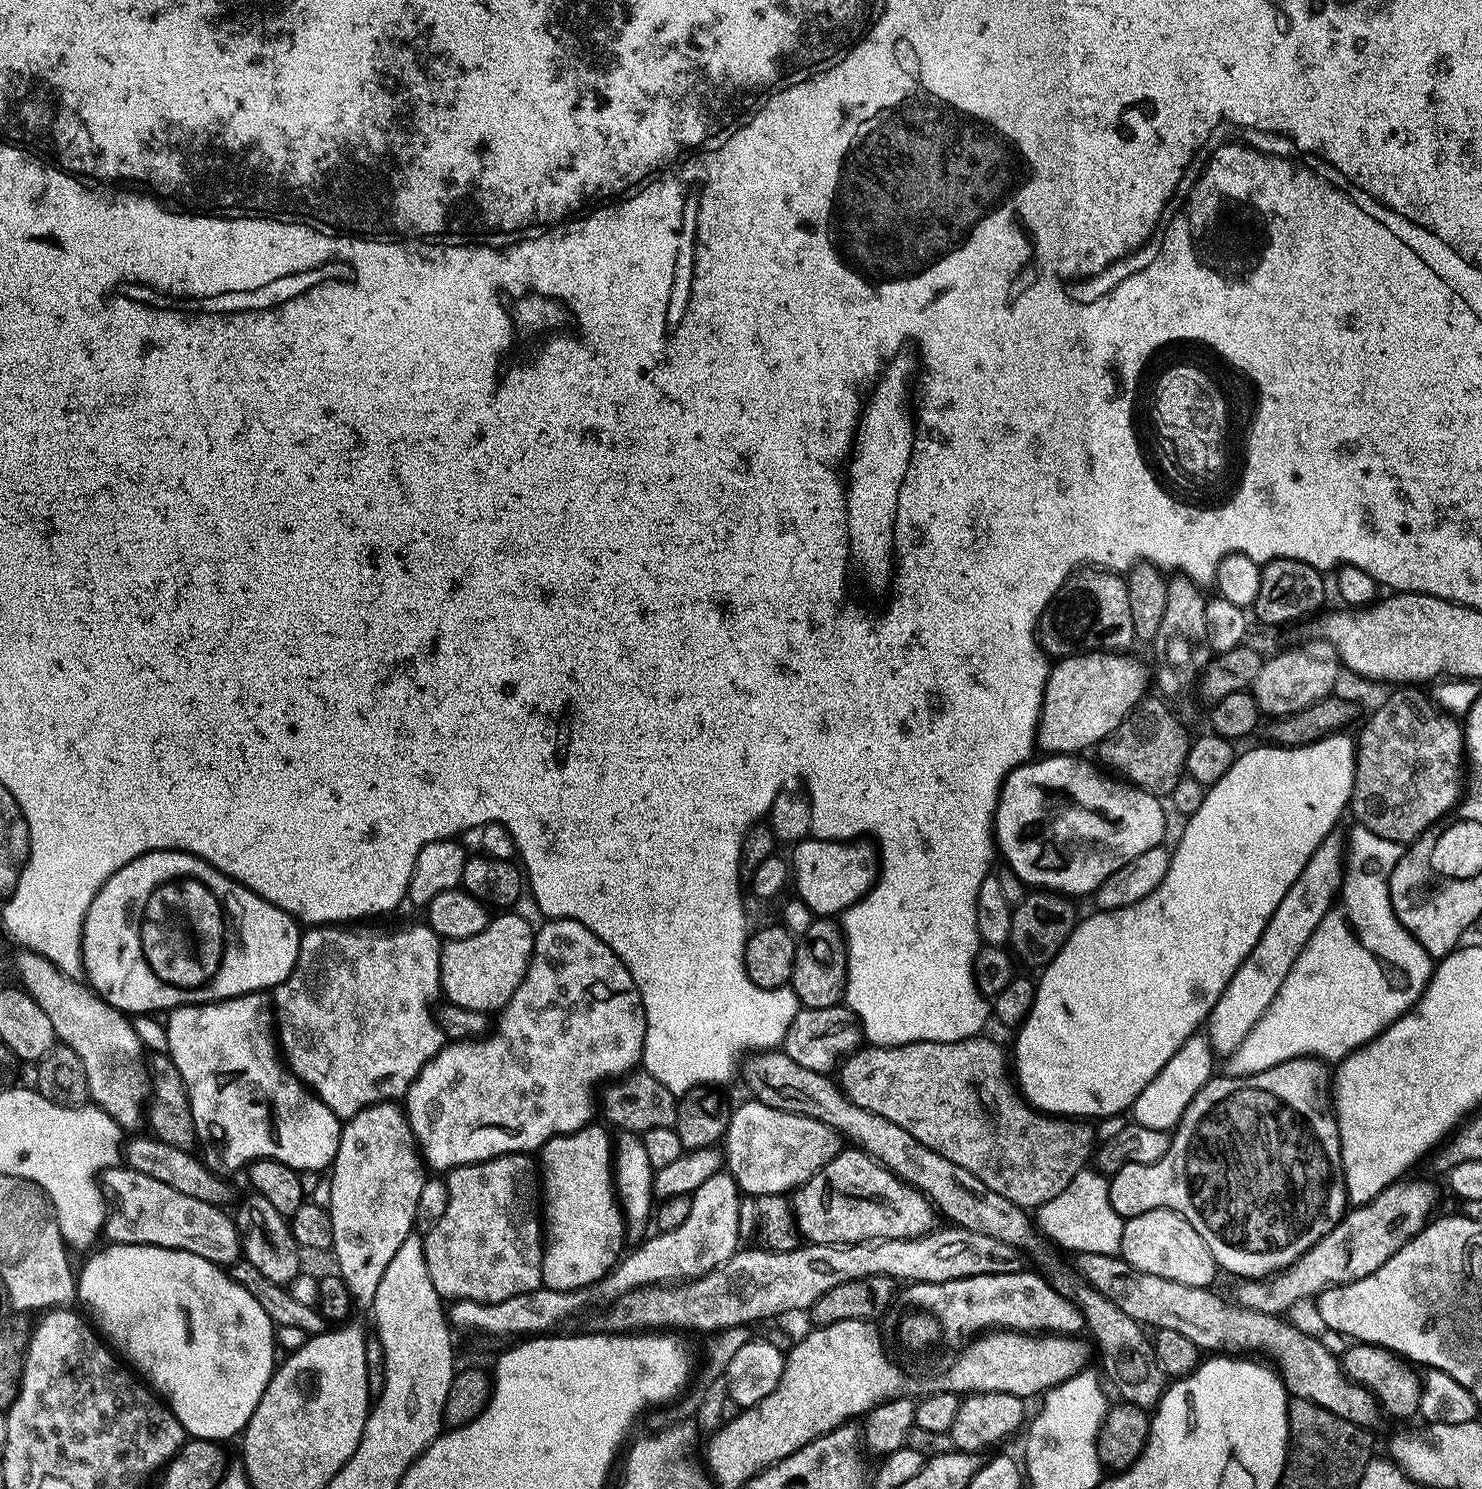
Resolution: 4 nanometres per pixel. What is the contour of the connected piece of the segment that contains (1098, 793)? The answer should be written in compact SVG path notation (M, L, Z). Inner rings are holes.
M1052 754L1044 759L1048 760L1038 761L1039 759L1037 759L1035 762L1023 764L1008 775L1008 780L1000 792L1000 805L996 811L996 846L999 855L1002 860L1004 856L1005 862L1008 863L1005 865L1011 872L1018 874L1020 881L1029 889L1058 892L1069 898L1091 897L1102 886L1102 882L1106 882L1106 878L1110 878L1110 874L1122 870L1122 866L1134 862L1134 858L1142 858L1142 854L1146 854L1146 850L1154 850L1165 843L1164 835L1168 832L1168 816L1164 813L1163 806L1160 805L1163 804L1161 797L1152 796L1150 793L1142 791L1141 788L1121 782L1119 779L1116 781L1111 780L1108 776L1103 776L1094 765L1087 764L1084 758Z

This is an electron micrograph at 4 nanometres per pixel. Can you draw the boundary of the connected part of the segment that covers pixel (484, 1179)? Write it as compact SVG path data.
M531 1155L499 1156L485 1164L454 1168L446 1183L452 1198L464 1196L464 1224L441 1223L427 1233L434 1290L445 1301L469 1300L478 1304L498 1304L531 1292L539 1292L544 1283L542 1243L542 1204L538 1199L538 1164Z

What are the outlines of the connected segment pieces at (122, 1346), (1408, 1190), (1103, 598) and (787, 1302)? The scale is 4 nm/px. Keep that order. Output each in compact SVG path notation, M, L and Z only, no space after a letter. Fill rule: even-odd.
M108 1246L105 1252L100 1252L97 1256L90 1257L88 1265L84 1269L79 1269L78 1296L82 1304L84 1300L85 1306L92 1311L93 1317L91 1316L91 1319L94 1324L94 1319L96 1319L97 1325L95 1324L95 1327L102 1333L103 1339L159 1393L164 1403L176 1415L178 1422L184 1427L185 1433L189 1437L198 1440L229 1442L228 1440L234 1439L235 1436L237 1439L244 1429L248 1427L250 1418L254 1418L254 1414L258 1410L258 1406L262 1402L262 1398L266 1394L266 1390L270 1386L278 1367L278 1359L276 1360L276 1334L278 1332L262 1306L250 1296L243 1286L232 1280L231 1275L221 1265L212 1264L206 1258L198 1258L189 1252L177 1254L174 1250L166 1250L165 1248Z
M1410 1179L1392 1184L1369 1204L1361 1204L1352 1210L1356 1212L1349 1211L1330 1235L1321 1237L1291 1268L1275 1276L1241 1283L1235 1303L1251 1312L1280 1316L1287 1308L1311 1296L1312 1299L1318 1298L1331 1288L1346 1287L1382 1270L1394 1254L1411 1244L1412 1239L1428 1227L1434 1216L1432 1211L1440 1204L1440 1192L1430 1181Z
M1095 566L1073 572L1053 600L1050 615L1040 621L1038 639L1052 658L1067 658L1101 650L1120 652L1131 649L1128 647L1135 645L1137 638L1134 618L1130 615L1127 579Z
M813 1244L795 1250L739 1253L742 1266L742 1290L740 1291L740 1318L745 1325L756 1326L759 1320L772 1320L783 1312L807 1313L836 1285L829 1276L826 1265L831 1257L826 1253L829 1245Z

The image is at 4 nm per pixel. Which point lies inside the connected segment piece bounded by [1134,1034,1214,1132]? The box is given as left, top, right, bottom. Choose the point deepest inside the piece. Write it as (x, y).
(1163, 1104)

